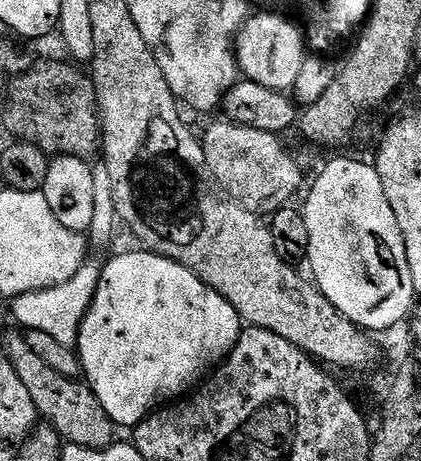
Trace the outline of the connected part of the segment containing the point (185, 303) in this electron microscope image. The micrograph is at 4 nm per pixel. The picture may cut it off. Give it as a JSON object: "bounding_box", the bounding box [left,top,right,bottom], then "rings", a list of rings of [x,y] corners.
{"bounding_box":[75,250,243,430],"rings":[[[148,250],[136,251],[121,252],[114,260],[104,261],[99,286],[95,290],[95,298],[81,323],[75,349],[81,360],[84,383],[88,384],[89,389],[95,394],[95,398],[99,398],[99,402],[103,402],[103,410],[107,410],[107,414],[113,419],[114,425],[121,427],[122,424],[126,430],[136,428],[150,412],[155,412],[158,408],[168,405],[170,402],[176,402],[186,394],[192,393],[210,375],[211,370],[216,369],[225,357],[232,352],[243,331],[241,315],[233,309],[231,302],[227,302],[222,296],[215,294],[215,290],[211,290],[202,280],[195,278],[195,274],[191,274],[191,270],[179,266],[173,260],[157,256],[154,252]]]}

